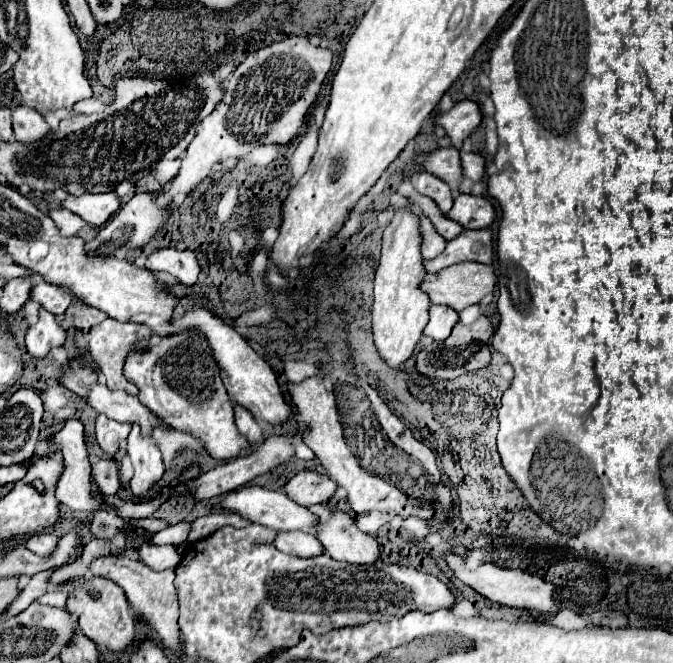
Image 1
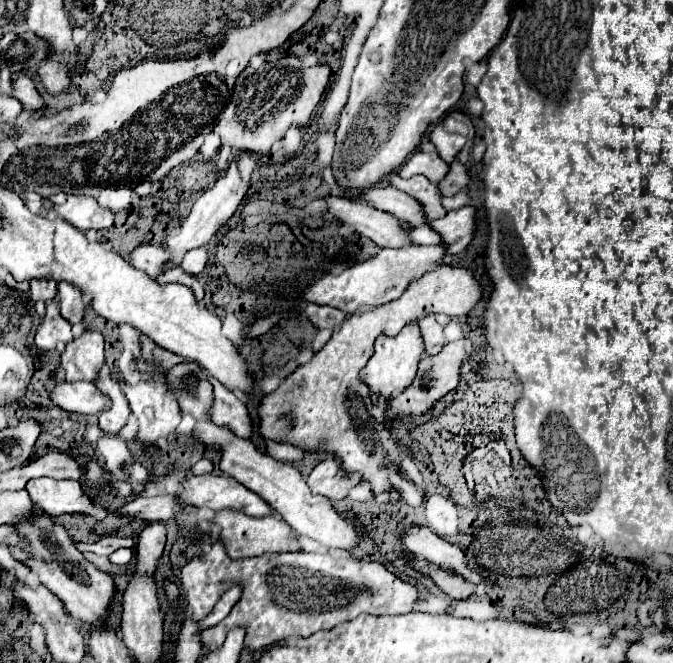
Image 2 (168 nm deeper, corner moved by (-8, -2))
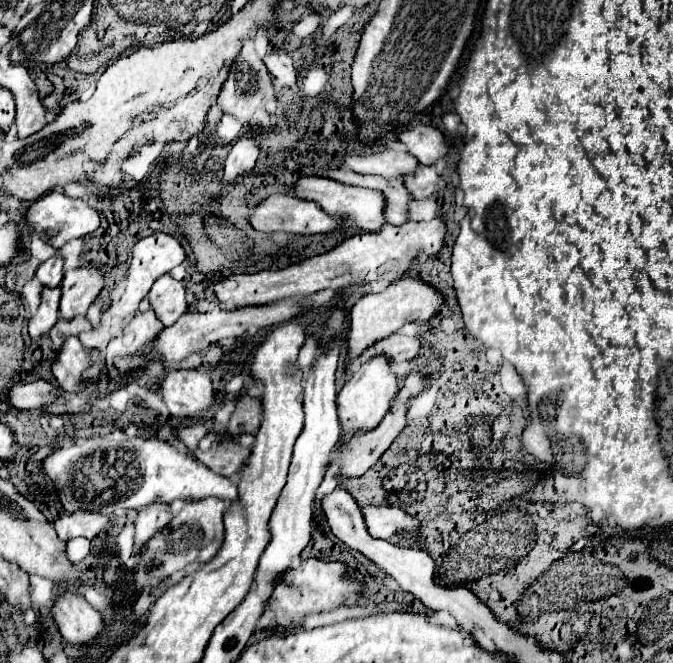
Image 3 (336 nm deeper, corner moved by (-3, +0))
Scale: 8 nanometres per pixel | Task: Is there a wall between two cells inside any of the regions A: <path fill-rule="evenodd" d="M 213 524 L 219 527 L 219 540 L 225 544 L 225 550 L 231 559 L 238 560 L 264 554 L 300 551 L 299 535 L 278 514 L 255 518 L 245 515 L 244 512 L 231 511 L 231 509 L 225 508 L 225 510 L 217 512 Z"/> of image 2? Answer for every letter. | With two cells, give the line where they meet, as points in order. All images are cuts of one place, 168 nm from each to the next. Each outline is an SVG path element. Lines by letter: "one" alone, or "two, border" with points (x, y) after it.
A: one

